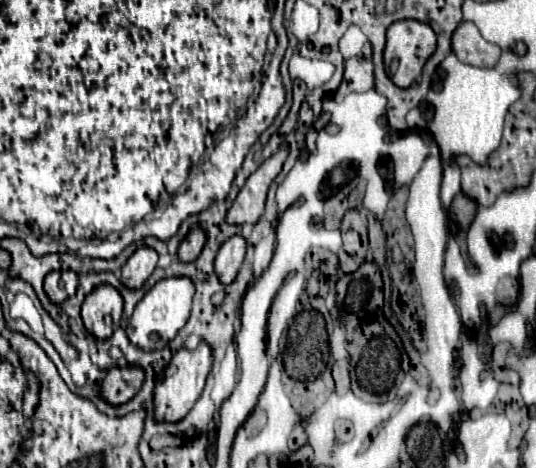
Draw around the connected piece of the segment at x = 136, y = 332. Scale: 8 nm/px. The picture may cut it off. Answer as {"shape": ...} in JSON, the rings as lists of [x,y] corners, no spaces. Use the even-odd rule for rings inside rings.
{"shape":[[[172,276],[172,278],[158,280],[154,288],[148,290],[146,296],[134,308],[134,314],[126,328],[130,342],[134,346],[140,346],[142,350],[164,348],[178,334],[178,330],[186,324],[190,316],[192,296],[194,296],[194,284],[186,276]]]}

